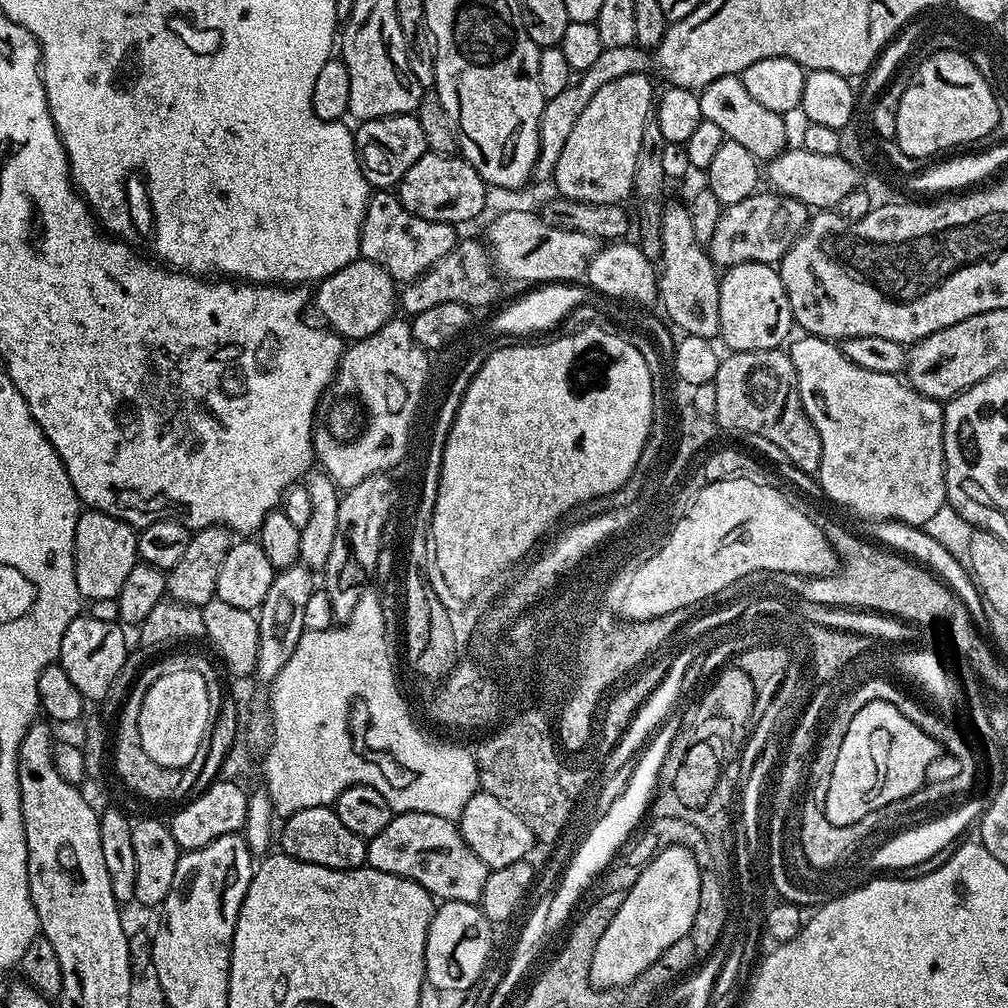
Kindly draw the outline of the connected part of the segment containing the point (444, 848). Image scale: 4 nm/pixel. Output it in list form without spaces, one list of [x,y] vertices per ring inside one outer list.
[[[401,812],[367,845],[367,867],[418,882],[437,901],[479,905],[490,869],[470,850],[457,821],[438,818],[438,814]]]

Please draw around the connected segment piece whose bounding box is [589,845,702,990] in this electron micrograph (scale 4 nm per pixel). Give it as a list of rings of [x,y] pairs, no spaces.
[[[670,845],[668,848],[661,848],[657,854],[649,861],[648,865],[638,875],[638,880],[634,882],[628,893],[632,896],[636,896],[636,912],[668,912],[668,936],[636,936],[636,932],[628,932],[628,924],[612,924],[612,928],[608,928],[608,936],[604,936],[604,940],[600,940],[600,949],[598,949],[595,958],[590,962],[590,976],[592,980],[592,987],[597,990],[623,990],[628,985],[632,984],[655,960],[660,960],[666,950],[670,949],[670,946],[674,945],[678,939],[685,936],[690,930],[690,926],[694,922],[694,914],[698,911],[699,902],[699,888],[702,877],[702,870],[700,870],[700,864],[696,861],[697,853],[693,849],[684,847],[682,845]]]

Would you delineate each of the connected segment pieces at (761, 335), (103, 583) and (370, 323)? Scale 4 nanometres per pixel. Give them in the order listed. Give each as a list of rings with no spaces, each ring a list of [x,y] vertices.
[[[735,264],[720,276],[720,335],[733,352],[749,352],[750,350],[770,350],[779,348],[789,339],[788,331],[793,331],[794,321],[786,290],[782,286],[779,271],[771,264]]]
[[[81,511],[74,534],[76,581],[85,601],[115,600],[122,590],[122,582],[138,562],[136,555],[137,529],[105,512]]]
[[[357,258],[342,270],[330,274],[319,281],[320,288],[314,292],[314,308],[320,311],[320,316],[325,325],[337,336],[348,342],[355,342],[382,330],[386,322],[393,319],[398,308],[398,284],[391,274],[382,270],[374,262]]]

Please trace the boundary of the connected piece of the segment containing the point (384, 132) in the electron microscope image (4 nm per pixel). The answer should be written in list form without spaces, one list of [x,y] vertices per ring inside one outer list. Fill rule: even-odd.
[[[415,114],[374,118],[363,121],[359,127],[354,132],[356,159],[360,161],[360,169],[373,189],[388,190],[399,185],[406,170],[410,170],[410,166],[414,166],[414,162],[428,151],[426,134],[422,134],[422,126]]]

